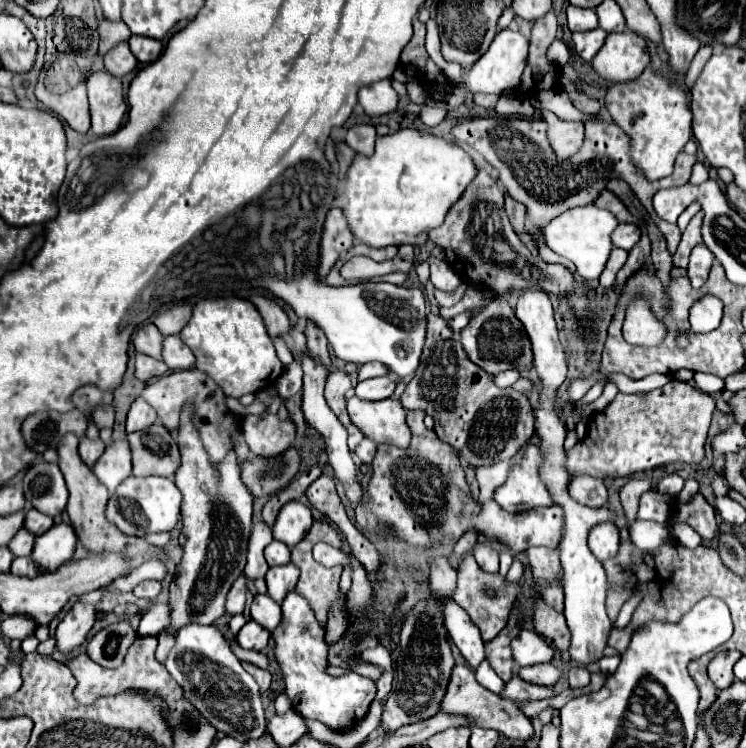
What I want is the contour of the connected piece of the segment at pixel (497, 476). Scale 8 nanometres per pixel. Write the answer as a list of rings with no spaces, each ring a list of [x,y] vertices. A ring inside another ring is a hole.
[[[525,447],[521,448],[509,461],[500,461],[492,466],[474,468],[480,489],[479,502],[484,503],[492,498],[496,488],[505,482],[511,466],[520,463],[524,453]]]

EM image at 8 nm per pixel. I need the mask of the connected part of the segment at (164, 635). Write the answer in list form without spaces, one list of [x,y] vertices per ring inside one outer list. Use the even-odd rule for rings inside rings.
[[[160,632],[158,634],[158,650],[156,650],[156,658],[160,660],[160,662],[164,662],[164,658],[168,656],[168,650],[174,646],[174,634],[170,634],[170,632]]]

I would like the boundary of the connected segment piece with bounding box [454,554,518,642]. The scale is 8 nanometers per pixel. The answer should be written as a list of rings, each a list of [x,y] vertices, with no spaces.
[[[468,554],[460,562],[458,588],[456,588],[456,594],[454,594],[454,602],[468,612],[472,622],[480,628],[484,642],[490,642],[508,624],[510,608],[514,604],[516,594],[518,594],[518,586],[516,584],[506,586],[504,578],[500,574],[484,574],[484,570],[480,570],[480,566],[476,564],[472,554]]]

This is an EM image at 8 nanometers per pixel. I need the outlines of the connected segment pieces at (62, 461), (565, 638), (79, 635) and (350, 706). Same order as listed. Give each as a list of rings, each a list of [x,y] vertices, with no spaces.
[[[66,434],[58,448],[58,466],[64,474],[64,480],[66,480],[66,486],[68,486],[68,492],[70,492],[70,500],[68,500],[68,516],[70,516],[70,522],[76,530],[76,536],[78,540],[90,550],[90,552],[104,552],[104,550],[112,550],[112,552],[126,552],[130,556],[138,556],[138,554],[144,554],[144,552],[154,552],[156,548],[146,544],[142,538],[132,538],[132,536],[124,536],[112,522],[108,522],[106,518],[106,504],[108,504],[108,490],[96,480],[94,474],[90,474],[92,470],[88,466],[84,466],[80,454],[78,454],[78,438],[76,434]]]
[[[532,582],[532,624],[534,630],[548,640],[548,644],[556,650],[568,650],[570,632],[564,620],[564,614],[554,610],[542,596],[542,586]]]
[[[78,600],[56,628],[54,638],[58,650],[64,654],[76,650],[84,642],[94,622],[96,622],[96,606]]]
[[[292,590],[282,602],[282,622],[272,632],[276,640],[276,660],[282,668],[286,690],[284,694],[292,702],[292,708],[308,718],[320,720],[330,730],[346,732],[354,728],[358,722],[364,720],[368,706],[376,696],[376,682],[370,678],[358,676],[354,672],[332,678],[324,672],[326,668],[326,640],[324,640],[324,626],[316,620],[316,612],[304,600],[302,594]]]

